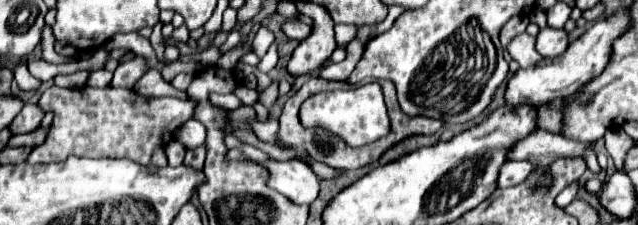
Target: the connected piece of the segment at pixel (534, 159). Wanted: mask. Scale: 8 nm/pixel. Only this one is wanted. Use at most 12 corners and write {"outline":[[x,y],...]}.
{"outline":[[541,129],[515,143],[509,159],[549,165],[583,159],[601,171],[591,143]]}

